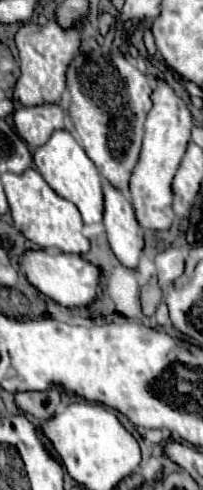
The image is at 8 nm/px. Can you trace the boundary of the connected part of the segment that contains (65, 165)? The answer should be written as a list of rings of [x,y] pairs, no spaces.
[[[55,130],[51,138],[39,146],[33,154],[33,162],[37,172],[45,178],[45,182],[65,200],[73,202],[81,212],[85,224],[99,222],[103,218],[103,190],[101,190],[101,174],[79,146],[75,136],[69,130]]]

